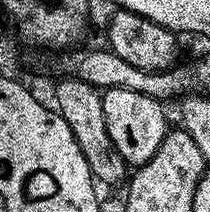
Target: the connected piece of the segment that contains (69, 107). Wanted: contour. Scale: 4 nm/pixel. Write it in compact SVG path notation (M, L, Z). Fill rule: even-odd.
M60 79L56 85L55 108L66 119L70 131L74 131L74 139L90 167L93 178L101 186L123 186L130 177L130 166L124 162L122 155L118 155L118 147L110 139L110 131L106 131L106 115L102 111L101 90L94 88L90 83L75 79Z

